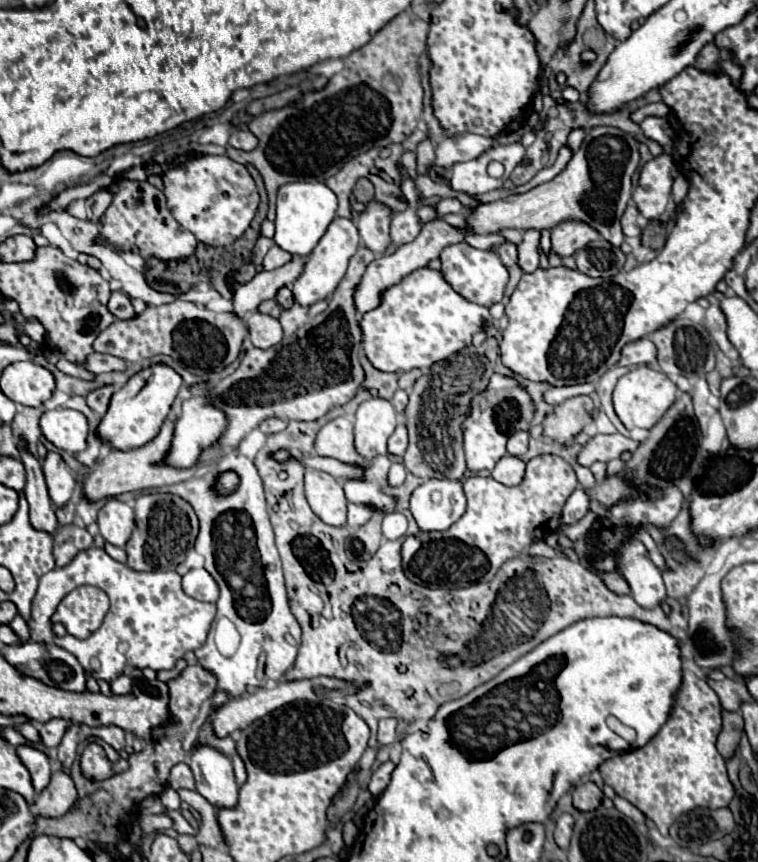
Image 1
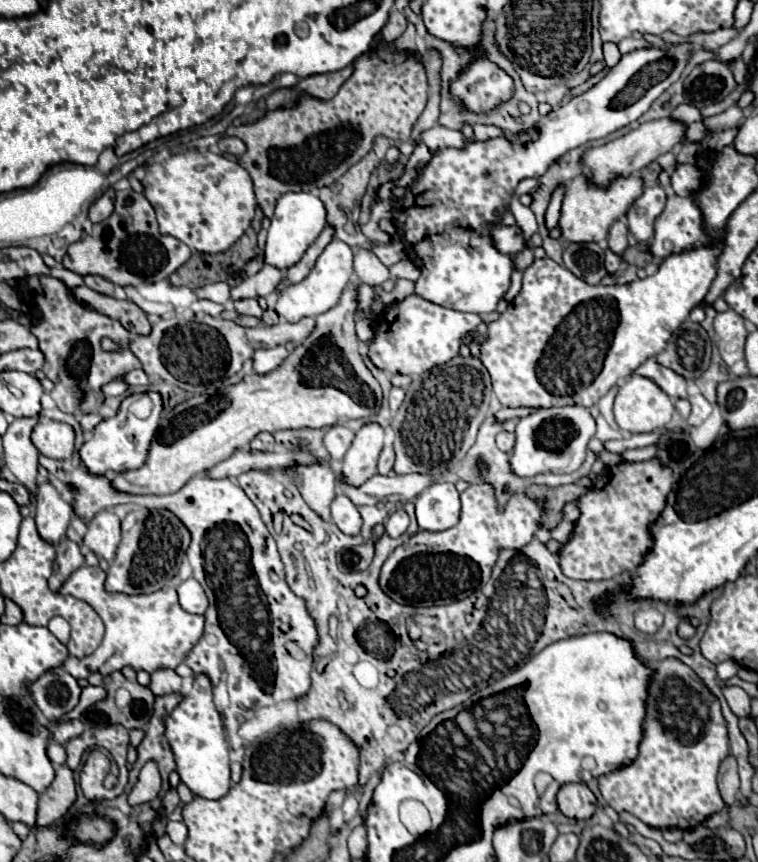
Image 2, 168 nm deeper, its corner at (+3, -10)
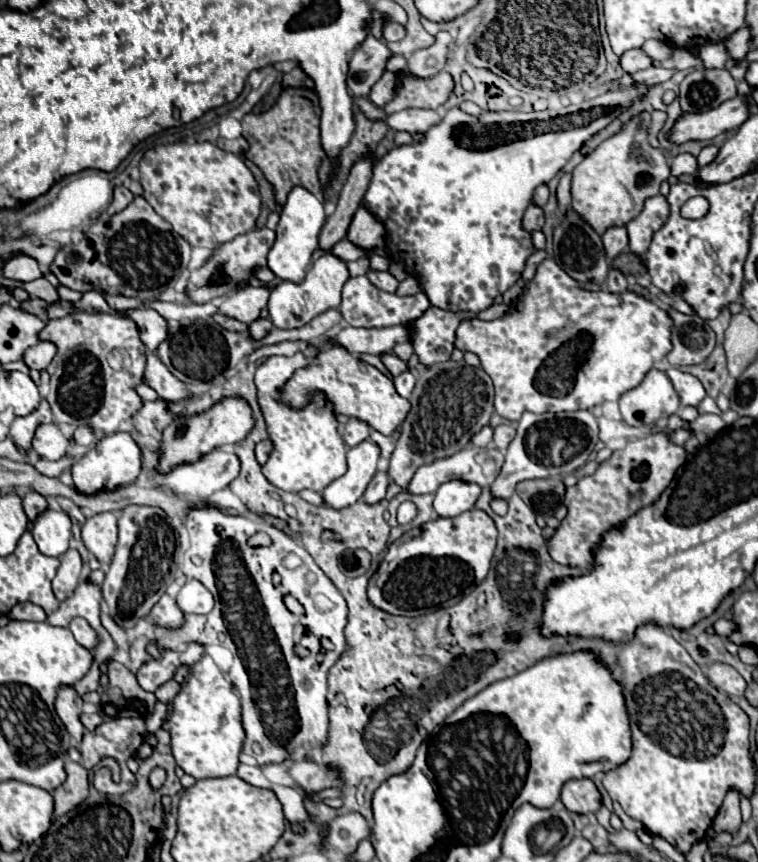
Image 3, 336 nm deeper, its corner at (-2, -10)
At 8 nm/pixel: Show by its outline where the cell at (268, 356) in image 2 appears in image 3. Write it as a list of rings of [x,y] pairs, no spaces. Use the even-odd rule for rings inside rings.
[[[297,352],[291,358],[269,356],[255,372],[257,402],[261,406],[269,440],[273,442],[273,450],[269,460],[261,466],[261,472],[273,486],[287,492],[299,492],[305,488],[321,492],[321,488],[347,472],[347,444],[339,436],[339,422],[335,418],[333,404],[321,392],[315,392],[309,404],[299,410],[281,400],[281,388],[287,384],[295,370],[305,366],[309,366],[309,360],[303,352]]]

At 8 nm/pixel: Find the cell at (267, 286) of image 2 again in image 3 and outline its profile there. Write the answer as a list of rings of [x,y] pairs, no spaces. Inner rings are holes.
[[[245,286],[219,304],[219,314],[235,318],[245,324],[251,324],[253,320],[259,318],[261,310],[267,306],[269,294],[271,294],[269,288]]]

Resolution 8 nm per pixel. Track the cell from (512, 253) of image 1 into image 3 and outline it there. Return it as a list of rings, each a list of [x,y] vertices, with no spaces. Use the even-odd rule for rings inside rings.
[[[531,204],[527,210],[525,210],[525,218],[523,218],[523,228],[533,232],[533,230],[541,230],[545,224],[545,216],[543,216],[543,210],[537,206],[537,204]]]

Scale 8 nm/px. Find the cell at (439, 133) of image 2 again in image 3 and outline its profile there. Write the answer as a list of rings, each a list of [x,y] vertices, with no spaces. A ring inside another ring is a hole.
[[[413,108],[413,110],[401,110],[395,114],[389,114],[387,126],[393,130],[405,130],[409,134],[423,134],[433,124],[437,124],[437,120],[439,120],[439,114],[435,110]]]

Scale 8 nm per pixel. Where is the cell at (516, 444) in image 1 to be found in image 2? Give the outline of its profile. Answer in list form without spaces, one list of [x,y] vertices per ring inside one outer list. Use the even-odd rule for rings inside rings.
[[[500,432],[500,434],[496,436],[496,444],[498,444],[498,448],[500,448],[502,452],[512,452],[514,442],[516,442],[516,436],[510,434],[510,432]]]

